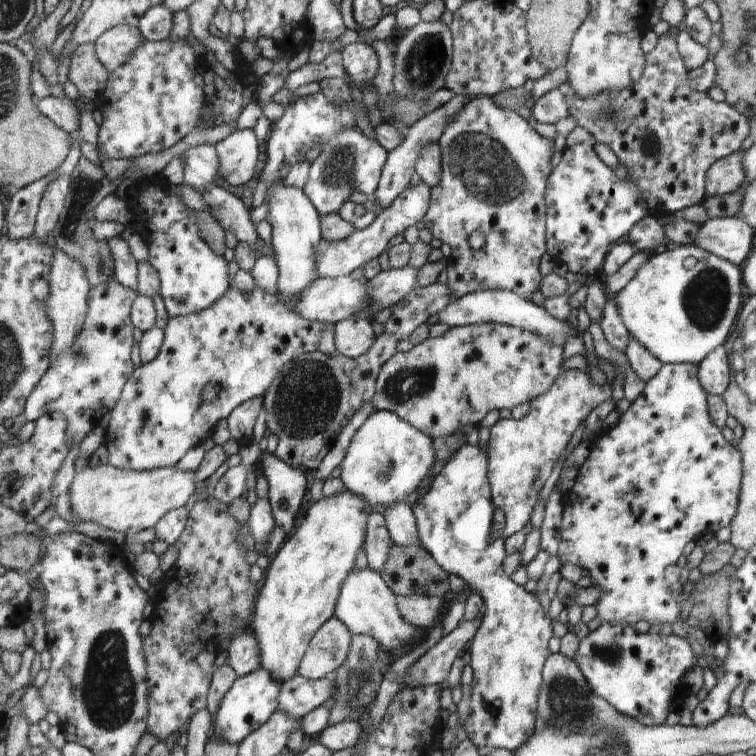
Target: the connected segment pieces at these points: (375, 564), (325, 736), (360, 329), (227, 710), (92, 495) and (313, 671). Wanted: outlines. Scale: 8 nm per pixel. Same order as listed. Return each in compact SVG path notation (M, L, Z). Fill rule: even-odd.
M372 511L368 514L368 526L366 526L366 538L364 538L368 568L380 572L388 560L388 554L393 545L394 542L386 528L384 515Z
M344 720L338 724L328 725L319 735L318 742L325 746L331 753L353 748L362 736L359 721Z
M368 316L346 318L334 324L334 340L338 355L346 358L363 356L374 344L374 328Z
M262 667L236 678L234 684L230 686L230 690L224 694L216 716L211 718L213 735L230 744L240 744L244 738L263 726L277 712L280 686L281 683L272 680L272 675Z
M104 465L92 468L88 466L86 470L77 472L70 486L70 502L73 515L78 516L81 522L96 522L104 528L117 530L127 534L136 534L148 528L155 528L166 514L184 507L188 498L196 492L196 488L200 486L196 482L196 474L194 472L184 472L178 467L161 468L160 470L151 471L135 471L130 469L121 469L114 465Z
M328 618L311 638L306 656L300 661L298 674L310 680L331 676L347 660L354 635L345 623Z

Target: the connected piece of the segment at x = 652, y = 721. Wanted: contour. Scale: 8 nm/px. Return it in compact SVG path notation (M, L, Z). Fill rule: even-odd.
M602 623L594 631L590 631L586 637L581 638L578 644L578 650L574 655L580 670L587 678L588 684L592 687L592 692L599 695L600 698L607 699L620 714L628 715L630 718L640 722L644 726L664 725L668 712L672 706L682 702L686 696L688 688L682 682L684 674L694 666L694 652L690 644L674 635L664 636L660 632L656 634L636 631L631 624L608 624Z

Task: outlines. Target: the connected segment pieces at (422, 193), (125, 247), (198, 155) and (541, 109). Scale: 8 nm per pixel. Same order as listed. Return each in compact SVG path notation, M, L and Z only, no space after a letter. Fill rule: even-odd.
M424 183L416 186L410 185L407 189L396 197L392 202L390 208L384 208L380 211L378 216L372 221L372 224L366 226L362 230L352 232L351 236L344 238L338 242L330 242L330 240L320 240L318 248L316 248L316 274L319 277L338 278L349 275L356 268L362 267L368 260L378 258L386 247L388 242L399 236L408 228L408 226L415 226L420 220L423 220L427 213L431 197L431 188Z
M120 236L108 240L108 244L110 244L114 258L116 258L116 277L126 286L138 291L138 284L140 284L139 262L132 254L130 244Z
M203 143L198 146L189 148L181 155L184 158L183 184L190 184L195 190L206 191L212 184L215 184L216 178L220 176L220 160L215 145Z
M565 88L548 91L534 102L533 116L540 123L556 124L568 117L568 101Z

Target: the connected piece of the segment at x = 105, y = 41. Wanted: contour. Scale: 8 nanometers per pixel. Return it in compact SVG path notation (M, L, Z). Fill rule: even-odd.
M126 24L114 26L98 38L98 58L108 67L109 74L114 74L130 62L130 58L140 46L144 46L144 42L146 36L140 28Z

